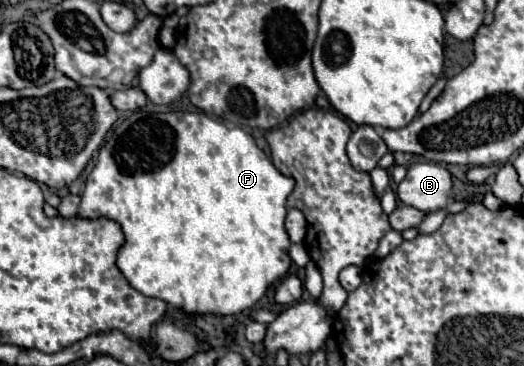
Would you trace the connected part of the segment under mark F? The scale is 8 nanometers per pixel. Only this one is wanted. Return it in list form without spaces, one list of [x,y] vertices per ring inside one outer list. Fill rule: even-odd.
[[[137,109],[131,115],[127,115],[123,121],[119,121],[119,125],[113,127],[109,139],[103,143],[97,165],[87,177],[87,187],[81,195],[81,205],[79,205],[77,217],[81,217],[81,219],[105,217],[105,219],[113,219],[115,223],[119,223],[123,235],[125,235],[125,243],[121,245],[121,249],[117,253],[117,267],[121,269],[121,273],[125,275],[129,285],[133,289],[137,289],[139,293],[143,293],[147,297],[163,299],[165,303],[169,303],[177,309],[183,309],[185,313],[235,315],[235,313],[241,313],[243,309],[249,309],[251,305],[255,305],[267,291],[269,283],[281,279],[291,265],[291,257],[287,253],[291,241],[285,231],[285,215],[287,215],[285,201],[287,201],[287,195],[293,191],[293,185],[295,185],[295,181],[291,177],[281,175],[275,169],[275,165],[267,159],[267,155],[255,145],[255,139],[249,133],[245,133],[241,127],[227,127],[225,123],[211,119],[205,113],[191,113],[191,111],[147,113],[147,111]]]

